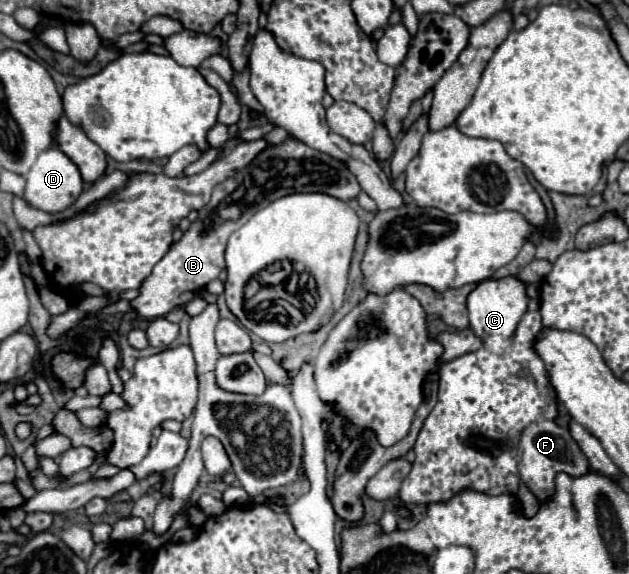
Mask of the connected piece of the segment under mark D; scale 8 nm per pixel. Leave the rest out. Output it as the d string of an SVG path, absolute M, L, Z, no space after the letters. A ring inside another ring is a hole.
M59 149L43 151L27 173L25 201L35 209L41 209L41 211L47 211L47 213L63 211L77 201L81 191L83 191L83 179L81 179L77 165Z

